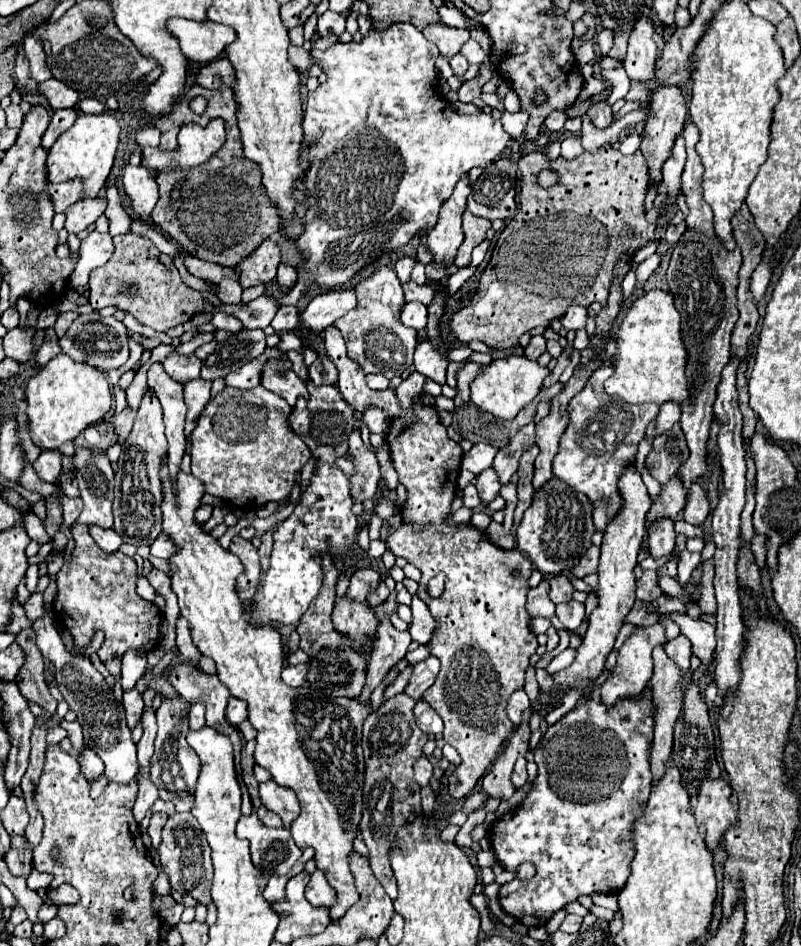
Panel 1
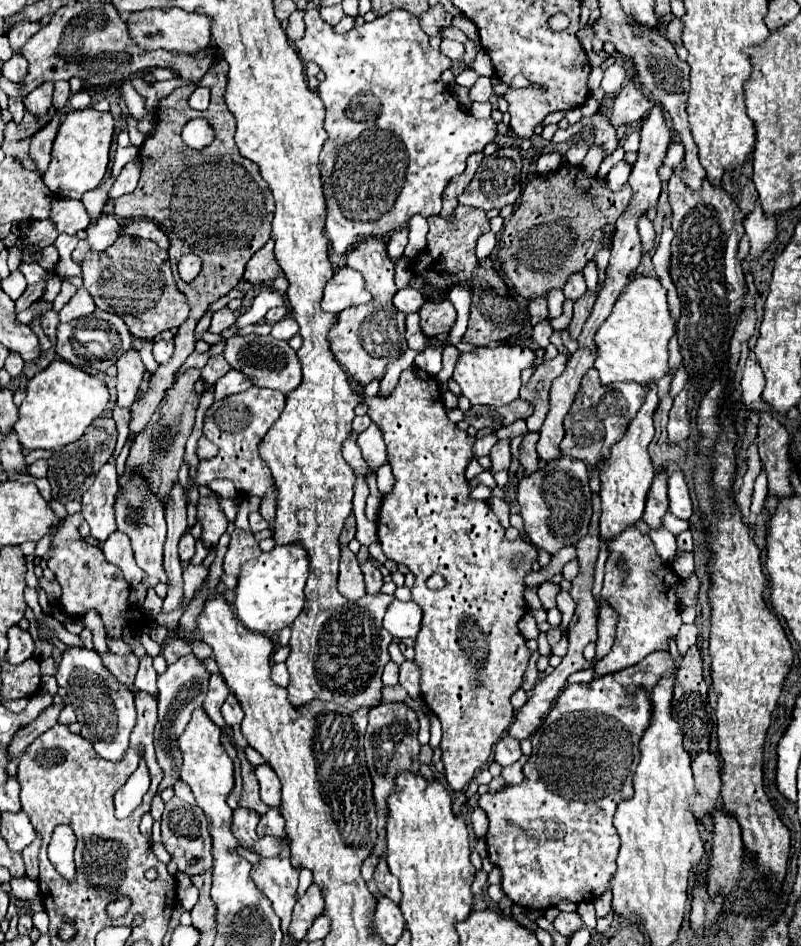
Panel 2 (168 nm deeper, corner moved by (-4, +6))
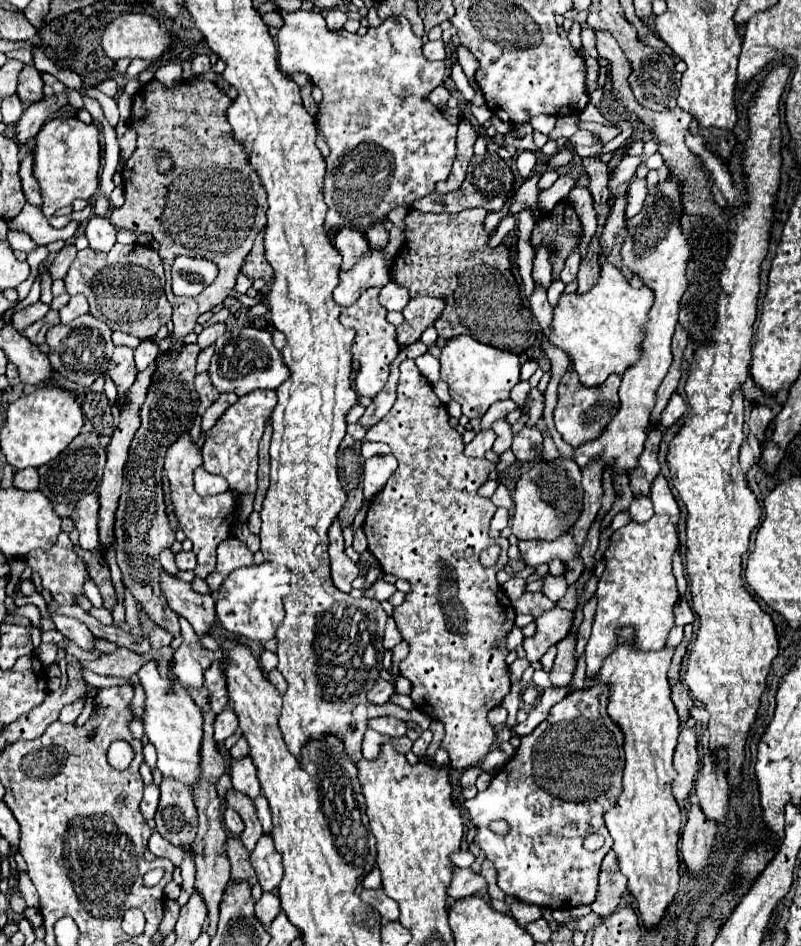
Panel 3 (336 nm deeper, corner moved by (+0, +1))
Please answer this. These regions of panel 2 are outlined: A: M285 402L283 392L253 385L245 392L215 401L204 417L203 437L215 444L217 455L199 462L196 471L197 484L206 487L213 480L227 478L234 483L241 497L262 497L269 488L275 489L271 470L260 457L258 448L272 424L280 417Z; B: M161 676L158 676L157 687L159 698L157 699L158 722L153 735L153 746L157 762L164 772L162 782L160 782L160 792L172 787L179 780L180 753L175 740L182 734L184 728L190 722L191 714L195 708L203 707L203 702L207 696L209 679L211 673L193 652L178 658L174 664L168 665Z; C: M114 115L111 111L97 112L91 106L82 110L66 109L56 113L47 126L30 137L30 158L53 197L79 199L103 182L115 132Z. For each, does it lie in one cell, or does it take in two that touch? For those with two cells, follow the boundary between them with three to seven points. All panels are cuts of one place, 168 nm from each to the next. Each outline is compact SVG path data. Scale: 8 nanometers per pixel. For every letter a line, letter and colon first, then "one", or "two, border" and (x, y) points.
A: one
B: one
C: two, border (62, 112), (51, 145), (50, 161), (42, 175)

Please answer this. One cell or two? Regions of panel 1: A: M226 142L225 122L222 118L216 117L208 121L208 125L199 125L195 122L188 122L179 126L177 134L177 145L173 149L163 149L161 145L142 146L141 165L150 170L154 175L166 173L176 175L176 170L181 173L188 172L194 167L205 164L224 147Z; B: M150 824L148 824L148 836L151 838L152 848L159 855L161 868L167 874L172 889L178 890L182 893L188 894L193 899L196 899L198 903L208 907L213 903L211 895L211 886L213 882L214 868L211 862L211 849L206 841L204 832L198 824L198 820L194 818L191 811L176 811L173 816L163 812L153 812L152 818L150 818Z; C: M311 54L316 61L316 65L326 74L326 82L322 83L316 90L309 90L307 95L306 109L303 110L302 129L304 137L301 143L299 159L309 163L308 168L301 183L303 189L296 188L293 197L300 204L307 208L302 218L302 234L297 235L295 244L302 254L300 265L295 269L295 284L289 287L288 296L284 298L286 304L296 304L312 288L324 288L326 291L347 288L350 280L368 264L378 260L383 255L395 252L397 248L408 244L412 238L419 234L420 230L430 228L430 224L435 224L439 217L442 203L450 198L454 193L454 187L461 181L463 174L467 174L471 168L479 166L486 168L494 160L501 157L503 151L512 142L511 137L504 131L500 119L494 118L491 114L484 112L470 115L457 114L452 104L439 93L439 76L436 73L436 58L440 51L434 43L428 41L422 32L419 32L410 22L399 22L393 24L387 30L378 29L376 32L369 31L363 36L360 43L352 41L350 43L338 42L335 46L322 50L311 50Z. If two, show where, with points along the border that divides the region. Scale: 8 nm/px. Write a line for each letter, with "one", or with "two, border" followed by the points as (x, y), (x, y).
A: one
B: two, border (169, 817), (161, 829), (159, 846), (154, 850)
C: one

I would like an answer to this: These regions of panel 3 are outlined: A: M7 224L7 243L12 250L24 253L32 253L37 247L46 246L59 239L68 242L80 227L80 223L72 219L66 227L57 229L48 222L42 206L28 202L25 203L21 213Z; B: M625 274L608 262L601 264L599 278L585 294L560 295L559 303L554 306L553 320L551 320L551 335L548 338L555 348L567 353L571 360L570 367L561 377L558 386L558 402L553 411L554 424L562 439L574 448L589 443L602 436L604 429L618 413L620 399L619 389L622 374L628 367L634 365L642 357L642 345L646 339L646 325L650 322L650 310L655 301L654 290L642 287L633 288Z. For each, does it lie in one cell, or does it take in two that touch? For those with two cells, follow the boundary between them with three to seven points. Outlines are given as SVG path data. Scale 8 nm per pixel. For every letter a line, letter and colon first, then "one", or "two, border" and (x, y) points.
A: two, border (8, 228), (23, 230), (39, 246)
B: two, border (571, 367), (578, 379), (587, 386), (604, 382), (612, 373), (621, 376)

